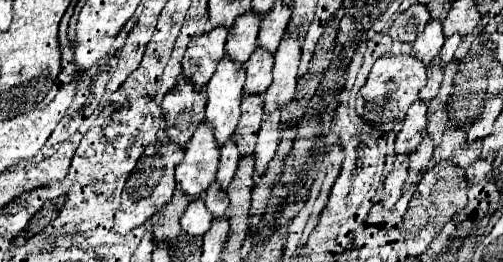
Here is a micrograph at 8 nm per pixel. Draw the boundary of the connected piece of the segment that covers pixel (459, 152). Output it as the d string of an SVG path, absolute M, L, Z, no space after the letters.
M484 138L482 141L477 140L472 145L468 145L465 140L465 142L461 143L461 146L453 152L449 160L456 162L456 164L458 164L458 168L466 170L477 160L477 158L482 158L480 155L485 139L486 138Z

